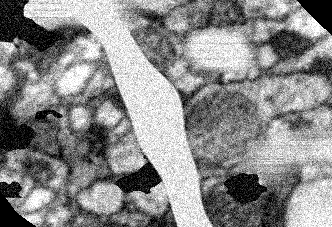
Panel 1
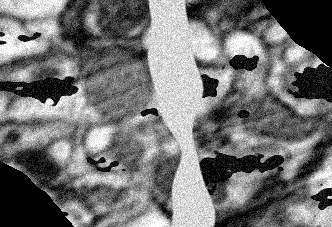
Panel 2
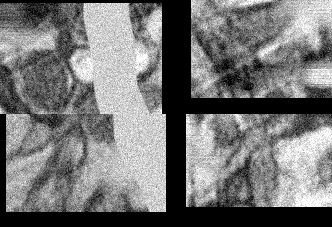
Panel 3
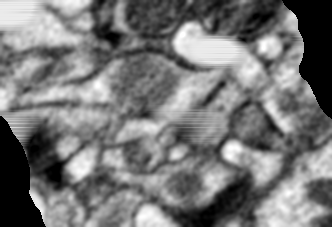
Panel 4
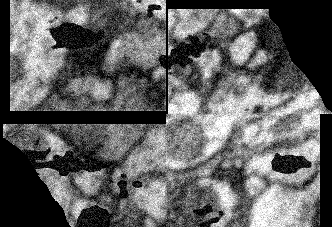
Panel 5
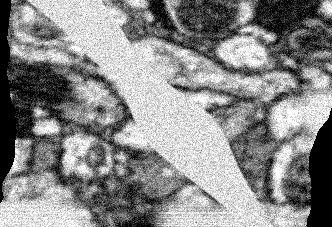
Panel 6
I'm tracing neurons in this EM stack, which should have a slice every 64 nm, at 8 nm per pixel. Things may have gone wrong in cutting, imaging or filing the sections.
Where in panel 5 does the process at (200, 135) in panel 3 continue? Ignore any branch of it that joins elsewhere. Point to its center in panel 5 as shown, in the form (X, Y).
(182, 104)

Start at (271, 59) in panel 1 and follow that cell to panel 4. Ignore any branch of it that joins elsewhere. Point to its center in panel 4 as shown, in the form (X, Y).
(62, 149)

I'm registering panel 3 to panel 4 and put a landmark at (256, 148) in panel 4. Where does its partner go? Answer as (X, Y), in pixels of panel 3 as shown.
(281, 31)

